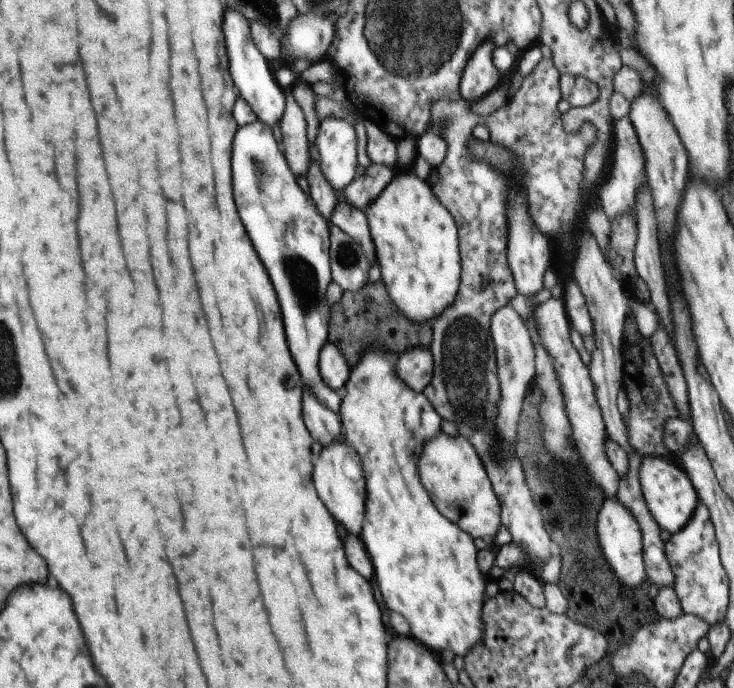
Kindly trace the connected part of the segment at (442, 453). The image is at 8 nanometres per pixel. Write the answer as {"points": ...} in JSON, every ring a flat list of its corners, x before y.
{"points":[[440,434,424,446,418,470,420,480,424,488,428,488,428,494,432,496,432,502,440,514,444,514,472,538,482,538,490,548,494,547,494,538,501,525,501,504,482,459,470,442,460,434,456,437]]}

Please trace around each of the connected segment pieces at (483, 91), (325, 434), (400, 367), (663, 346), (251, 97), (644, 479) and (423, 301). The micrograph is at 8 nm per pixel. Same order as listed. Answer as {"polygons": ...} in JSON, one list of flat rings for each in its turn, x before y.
{"polygons":[[[484,41,464,67,459,91,461,98,468,104,482,99,502,84,504,74,492,63,494,49,495,44,492,41]],[[304,392,304,422,310,432,310,436,320,442,322,446,328,446,334,440,342,438,342,428,340,428,340,418,334,412,322,406,312,392]],[[428,347,412,348,404,352,404,356,400,356,396,362,398,376,416,392,422,392,430,384,433,368,433,356]],[[658,323,658,330,651,340,651,347,667,380,669,391,679,408,680,418,691,423,689,414,689,392,687,382,679,361,677,350,666,329]],[[226,12,224,16,224,36,226,36,226,50,230,58,230,74,234,78,234,84,240,92,240,96,250,104,250,108,256,113,260,122,273,127,278,124,285,111,285,92,276,81,276,77,270,72,269,60,256,48,252,40,249,22,244,20,238,12]],[[643,457,639,470,639,481,647,509,662,531,668,531,673,535,688,524,699,496,684,469,680,468,673,459]],[[403,169,365,212,381,268,381,280,394,304,414,322,424,322,450,306,460,286,459,232,451,212,433,193,431,182]]]}

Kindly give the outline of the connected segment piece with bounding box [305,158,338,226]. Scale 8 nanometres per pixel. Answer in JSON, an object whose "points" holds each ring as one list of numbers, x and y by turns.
{"points":[[312,158,305,175,309,182,309,194,314,204,317,206,320,214,327,220,329,226,332,226,331,214,338,202,335,188,329,183,327,176,324,176,324,171,321,169,318,161]]}

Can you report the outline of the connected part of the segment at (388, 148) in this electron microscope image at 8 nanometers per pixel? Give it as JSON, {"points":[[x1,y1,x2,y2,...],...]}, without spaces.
{"points":[[363,118,367,132,367,154,372,163,397,165,397,143,377,124,370,119]]}

